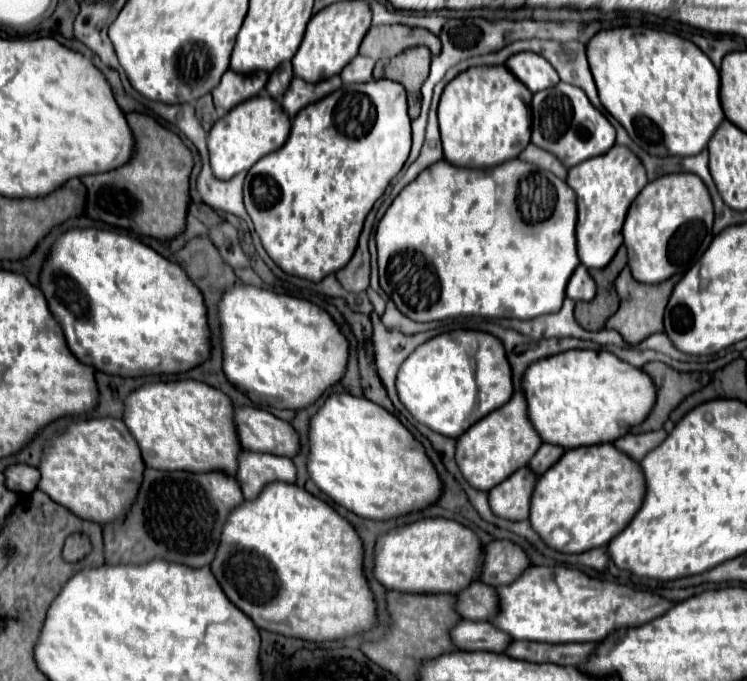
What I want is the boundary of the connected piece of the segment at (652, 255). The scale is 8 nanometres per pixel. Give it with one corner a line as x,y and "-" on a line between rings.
670,173
650,181
632,201
622,229
628,265
636,281
660,283
670,279
678,269
684,273
712,243
712,225
714,205
700,177
694,173

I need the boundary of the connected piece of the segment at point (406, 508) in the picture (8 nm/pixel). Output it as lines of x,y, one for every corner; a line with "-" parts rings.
334,393
310,421
308,473
312,481
348,511
388,521
434,505
444,487
424,445
384,407
348,393

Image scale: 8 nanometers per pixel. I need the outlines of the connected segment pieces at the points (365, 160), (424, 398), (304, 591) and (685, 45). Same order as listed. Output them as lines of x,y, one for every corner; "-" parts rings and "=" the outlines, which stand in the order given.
372,79
368,83
352,83
352,85
342,85
338,91
330,93
328,97
312,103
312,105
306,105
292,121
292,131
290,131
290,137
288,141
284,143
282,149
262,157
246,175
246,181
244,181
244,203
246,203
246,211
250,215
250,219
254,221
254,227
256,227
256,233
260,235
262,239
262,245
264,249
268,251
268,255
276,261
276,265
290,273
290,275
296,275
296,277
304,277
304,279
310,279
310,281
320,281
324,279
326,275
330,273
336,273
338,269
342,269
350,259
352,259
352,253
356,251
356,245
358,245
358,237
360,237
360,231
362,231
362,225
364,225
364,219
366,215
370,213
370,209
374,207
376,199
386,191
388,183
392,181
392,177
402,169
402,165
406,163
408,159
408,153
410,153
410,145
412,145
412,135
410,135
410,117
408,117
408,101
406,101
406,91
400,83
396,81
388,81
388,79
=
474,331
442,333
420,345
420,349
416,349
416,353
412,353
412,357
408,357
408,361
404,361
404,365
400,367
396,389
400,393
400,401
404,401
408,411
422,425
454,439
460,437
466,429
470,429
476,421
486,417
490,411
510,401
514,393
512,367
508,363
502,341
490,333
474,333
=
270,483
270,485
264,487
264,491
256,499
244,501
244,505
236,507
230,513
230,517
228,517
228,521
224,525
224,531
222,531
220,549
216,553
216,559
212,561
212,573
216,575
218,583
222,585
224,593
228,595
228,599
238,609
242,609
258,625
258,629
266,629
266,631
280,633
280,635
286,635
286,637
296,637
296,639
320,643
320,641
336,641
336,639
354,637
354,635
370,631
376,625
376,601
374,601
374,593
368,587
368,579
364,577
364,545
362,545
360,535
326,501
310,495
308,491
304,491
304,489
296,487
296,485
290,485
290,483
=
616,27
598,31
586,43
586,57
592,69
602,107
628,131
628,135
650,155
696,155
700,153
714,131
724,121
720,107
720,73
712,61
692,41
682,39
674,33
654,29

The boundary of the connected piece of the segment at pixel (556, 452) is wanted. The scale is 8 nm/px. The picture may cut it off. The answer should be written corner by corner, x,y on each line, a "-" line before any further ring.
544,443
544,445
538,449
538,453
532,457
532,461
530,461
528,465
534,469
534,473
542,475
542,473
544,473
546,469
550,469
562,455
564,455
564,447

